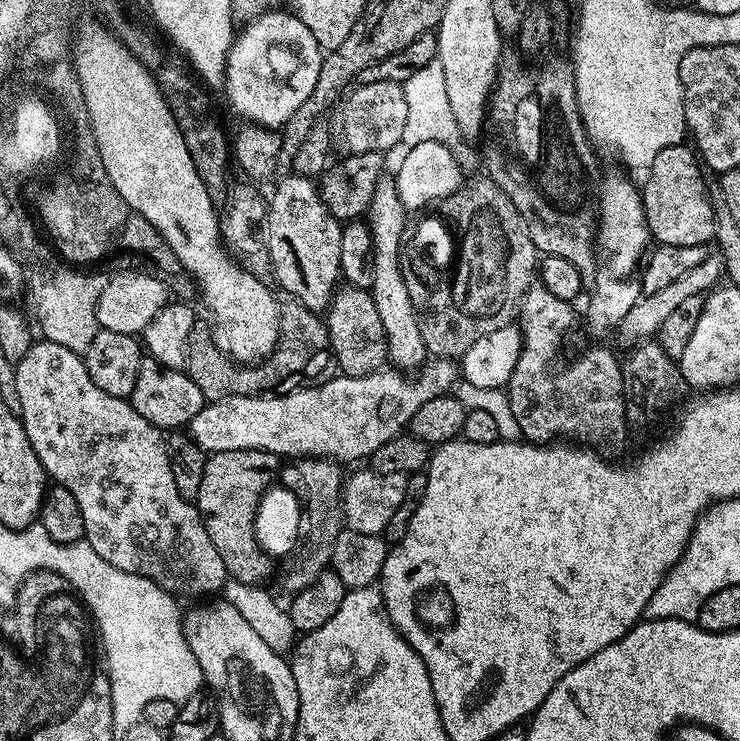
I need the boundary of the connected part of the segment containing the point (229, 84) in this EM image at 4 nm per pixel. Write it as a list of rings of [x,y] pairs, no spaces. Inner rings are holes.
[[[271,10],[262,14],[257,20],[245,23],[239,29],[238,35],[233,39],[232,49],[228,52],[228,64],[224,68],[224,82],[222,92],[228,95],[228,104],[240,116],[245,116],[245,121],[260,122],[264,116],[264,100],[268,104],[285,104],[289,113],[298,110],[298,106],[302,106],[302,102],[306,102],[306,98],[310,98],[310,94],[314,90],[314,82],[318,82],[318,70],[320,69],[320,61],[322,59],[322,49],[318,41],[314,38],[314,34],[310,34],[310,30],[306,30],[306,26],[302,26],[300,19],[288,10]]]

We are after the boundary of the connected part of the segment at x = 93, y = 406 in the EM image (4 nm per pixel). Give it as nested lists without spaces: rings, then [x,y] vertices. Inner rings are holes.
[[[43,338],[37,339],[26,356],[15,364],[18,399],[22,401],[18,415],[24,423],[26,438],[30,438],[30,446],[34,446],[34,454],[38,454],[45,473],[74,494],[74,502],[78,502],[78,510],[82,510],[84,539],[98,558],[123,572],[150,578],[150,582],[177,598],[211,597],[216,594],[211,592],[225,587],[229,574],[226,566],[222,566],[218,550],[214,550],[214,542],[210,542],[210,534],[206,534],[195,503],[184,500],[174,486],[161,429],[146,422],[127,399],[98,390],[94,378],[90,378],[81,364],[80,354]]]

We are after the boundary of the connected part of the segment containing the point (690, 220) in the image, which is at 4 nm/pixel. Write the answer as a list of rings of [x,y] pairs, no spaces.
[[[681,142],[674,146],[666,146],[666,150],[661,150],[658,158],[654,158],[654,162],[650,162],[648,177],[642,181],[644,217],[648,223],[651,239],[656,244],[669,244],[670,246],[707,245],[716,235],[714,196],[712,200],[711,194],[708,193],[708,184],[704,181],[705,169],[702,167],[700,156],[691,147],[688,149],[686,145],[687,143]]]

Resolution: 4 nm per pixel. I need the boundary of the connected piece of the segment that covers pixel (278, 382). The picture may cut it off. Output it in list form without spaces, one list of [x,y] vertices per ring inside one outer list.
[[[295,302],[289,303],[289,308],[286,307],[281,311],[280,314],[280,323],[278,325],[280,329],[280,337],[276,340],[276,348],[272,353],[268,355],[267,360],[261,360],[255,366],[241,366],[237,361],[233,360],[230,356],[225,356],[223,352],[220,351],[219,348],[216,347],[216,341],[214,339],[214,332],[211,327],[207,323],[204,325],[204,322],[197,322],[196,325],[190,330],[190,338],[188,339],[188,345],[186,346],[186,354],[184,355],[184,366],[183,371],[187,372],[188,376],[194,382],[194,386],[198,386],[198,390],[202,390],[202,394],[204,395],[205,401],[211,402],[214,400],[221,400],[222,398],[226,398],[227,396],[262,396],[265,394],[275,393],[277,390],[283,389],[285,385],[284,383],[287,380],[300,380],[301,385],[304,386],[315,386],[317,384],[325,384],[327,380],[331,380],[334,375],[334,357],[332,354],[332,347],[330,346],[330,338],[328,337],[328,325],[325,323],[323,319],[317,313],[310,311],[309,308],[305,308],[302,304],[297,304]]]

